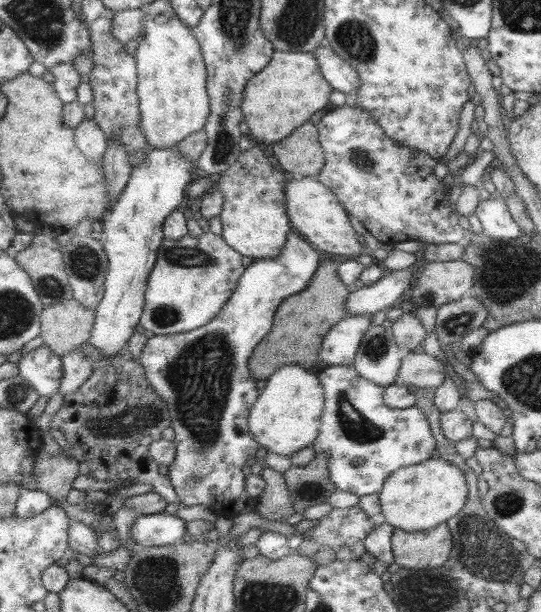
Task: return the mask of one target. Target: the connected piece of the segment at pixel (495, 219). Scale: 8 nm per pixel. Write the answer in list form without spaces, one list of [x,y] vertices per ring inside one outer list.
[[[490,197],[481,201],[475,215],[481,221],[483,232],[493,240],[511,241],[521,235],[519,226],[507,211],[507,204],[503,197]]]

